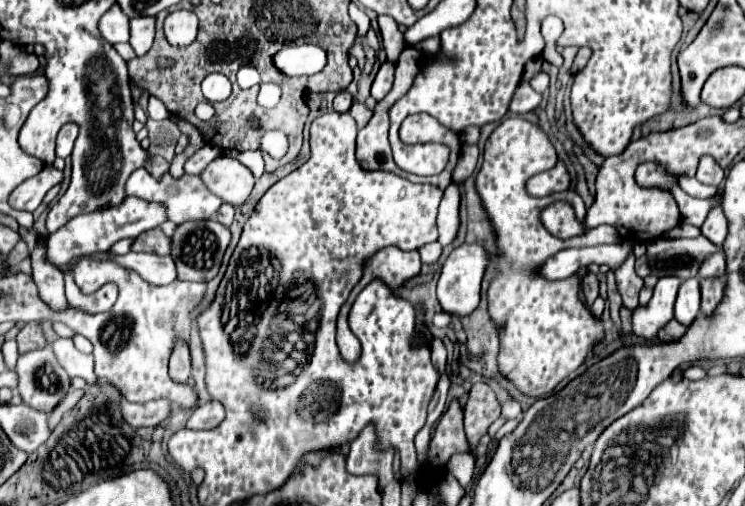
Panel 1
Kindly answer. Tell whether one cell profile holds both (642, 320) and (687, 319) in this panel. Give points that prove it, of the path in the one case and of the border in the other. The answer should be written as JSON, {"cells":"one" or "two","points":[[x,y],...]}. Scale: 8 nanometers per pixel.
{"cells":"two","points":[[674,318],[674,304],[676,301],[676,296],[679,287],[681,286],[682,282]]}

